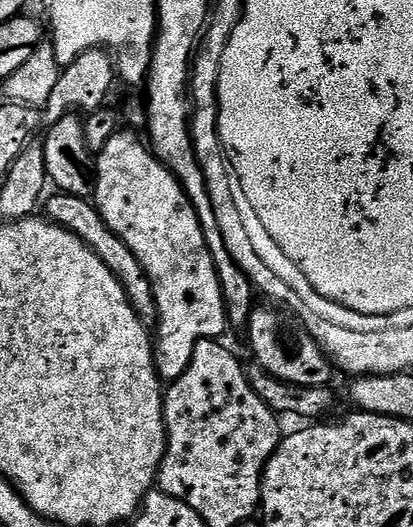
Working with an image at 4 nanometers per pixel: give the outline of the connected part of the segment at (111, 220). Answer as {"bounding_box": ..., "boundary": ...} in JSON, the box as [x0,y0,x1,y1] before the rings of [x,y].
{"bounding_box":[94,130,229,382],"boundary":[[[117,130],[110,138],[110,142],[96,156],[96,194],[94,203],[99,208],[108,229],[133,251],[134,257],[141,263],[145,274],[149,276],[152,282],[152,287],[155,289],[156,306],[159,311],[158,327],[160,326],[160,336],[158,332],[158,343],[155,345],[156,369],[160,372],[161,381],[171,382],[177,380],[187,370],[192,361],[194,350],[201,342],[223,337],[224,328],[229,327],[228,312],[224,308],[224,285],[220,283],[220,276],[216,272],[216,263],[212,261],[210,250],[206,246],[206,238],[202,234],[202,226],[198,222],[198,214],[191,202],[188,201],[188,195],[185,194],[184,187],[178,183],[175,174],[153,156],[151,147],[145,141],[143,144],[134,133],[124,131]]]}

